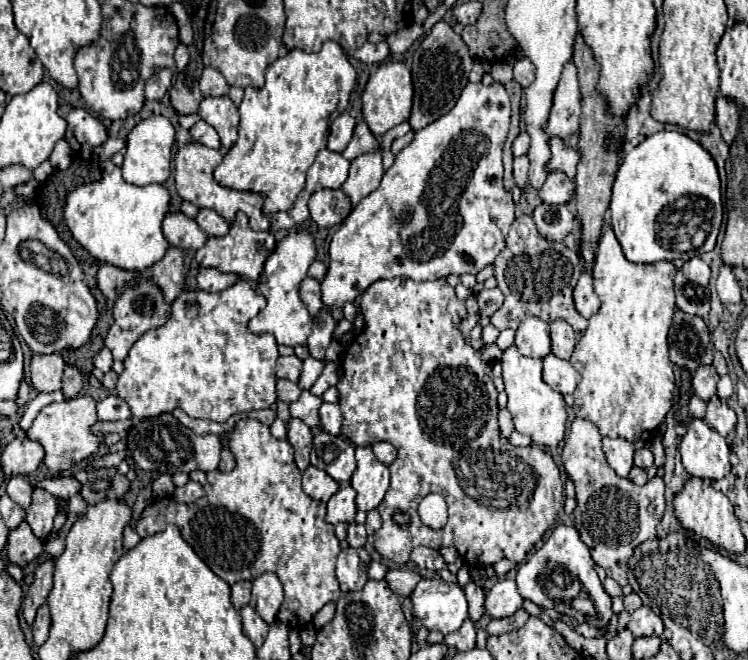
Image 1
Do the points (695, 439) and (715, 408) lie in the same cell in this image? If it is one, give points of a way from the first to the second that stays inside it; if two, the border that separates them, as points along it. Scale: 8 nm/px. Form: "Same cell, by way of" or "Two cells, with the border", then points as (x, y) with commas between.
Two cells, with the border (703, 419), (704, 422), (710, 428), (712, 428), (713, 431), (718, 432), (720, 436), (723, 436), (725, 439), (727, 439)

